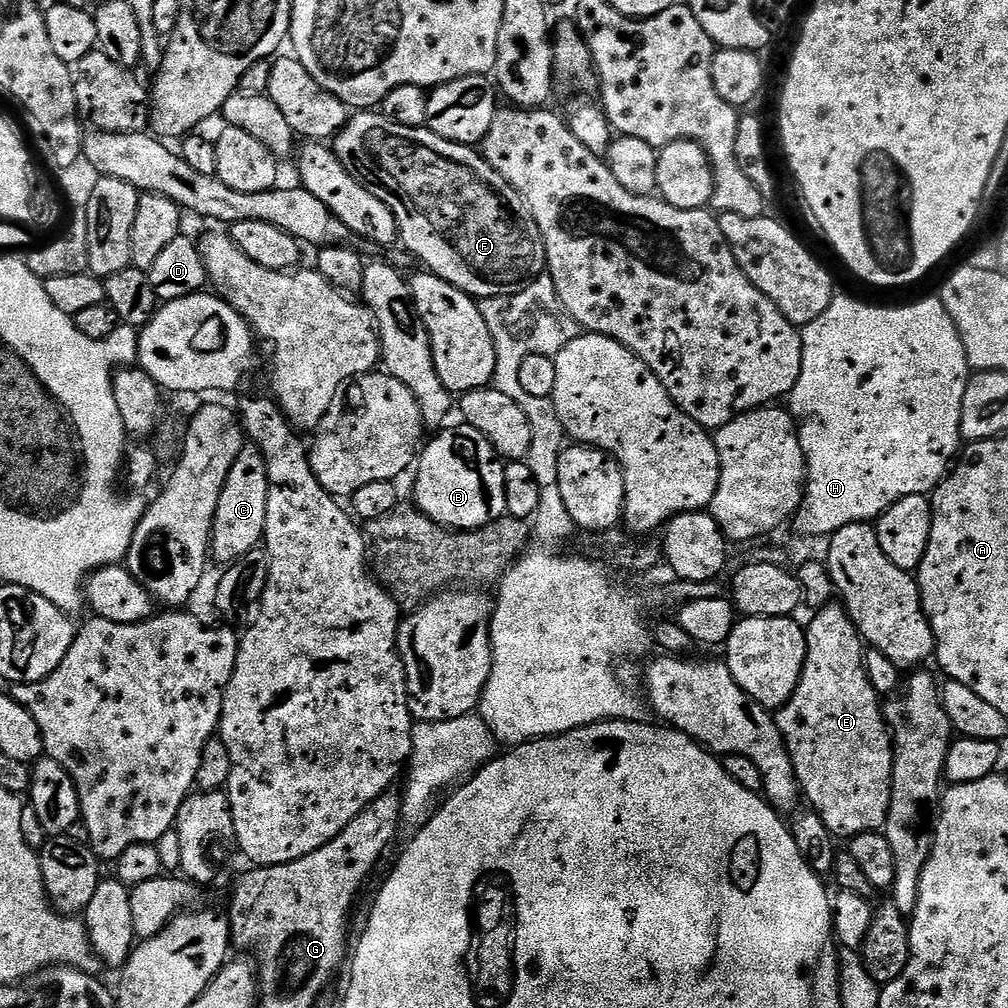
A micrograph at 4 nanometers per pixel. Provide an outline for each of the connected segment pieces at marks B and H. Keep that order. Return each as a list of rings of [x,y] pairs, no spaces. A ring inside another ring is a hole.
[[[457,422],[453,428],[444,426],[432,441],[423,445],[415,465],[416,497],[414,503],[421,512],[425,512],[434,522],[453,530],[471,530],[481,528],[497,520],[506,513],[506,486],[504,485],[504,464],[501,457],[490,446],[490,442],[474,426]]]
[[[833,295],[830,306],[822,314],[818,314],[818,318],[814,318],[814,322],[803,325],[800,333],[800,341],[802,342],[802,370],[798,374],[798,382],[793,386],[790,393],[790,411],[792,417],[796,419],[796,428],[800,431],[800,441],[802,442],[802,454],[804,455],[804,467],[806,469],[806,483],[804,485],[804,500],[800,504],[800,509],[795,514],[794,525],[804,536],[824,536],[823,538],[831,537],[832,533],[842,530],[842,526],[850,526],[851,524],[866,524],[875,521],[882,515],[887,508],[894,502],[898,502],[907,496],[928,496],[935,493],[940,486],[940,481],[948,475],[952,459],[956,456],[956,451],[959,450],[960,444],[962,448],[962,437],[960,435],[960,423],[962,422],[962,398],[966,394],[966,386],[970,379],[970,369],[968,359],[966,358],[966,350],[960,341],[958,330],[954,326],[954,322],[950,318],[950,314],[946,310],[946,306],[938,298],[932,300],[920,300],[917,304],[908,304],[905,308],[875,308],[872,304],[863,304],[860,300],[855,300],[852,296]]]

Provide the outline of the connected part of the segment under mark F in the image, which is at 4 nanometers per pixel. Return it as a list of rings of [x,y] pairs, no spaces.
[[[360,110],[349,119],[343,129],[336,133],[334,151],[338,162],[342,162],[342,166],[349,174],[358,182],[362,182],[362,186],[366,186],[366,190],[370,190],[370,194],[374,194],[374,198],[378,198],[382,202],[386,202],[386,206],[390,206],[390,210],[396,215],[398,222],[399,243],[401,245],[404,243],[424,263],[421,265],[427,271],[442,277],[443,280],[450,282],[456,288],[461,288],[467,296],[480,300],[485,300],[491,296],[513,296],[525,281],[537,275],[538,269],[536,267],[539,264],[541,267],[544,260],[544,243],[532,217],[532,210],[525,204],[524,199],[508,185],[506,178],[502,178],[502,174],[498,174],[498,170],[494,170],[494,166],[487,164],[483,155],[475,147],[467,144],[455,144],[446,138],[438,138],[438,134],[434,134],[426,126],[423,128],[398,126],[387,120],[379,111]]]

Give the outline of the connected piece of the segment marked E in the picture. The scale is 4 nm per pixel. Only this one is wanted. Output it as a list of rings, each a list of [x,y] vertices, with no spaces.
[[[833,602],[824,608],[817,608],[813,616],[816,617],[809,624],[806,624],[804,634],[806,638],[806,658],[802,666],[800,681],[792,697],[775,713],[774,719],[788,747],[788,753],[794,766],[796,783],[800,785],[803,799],[806,798],[812,803],[809,804],[811,811],[817,812],[822,818],[822,822],[826,822],[826,826],[831,830],[833,837],[840,838],[840,836],[845,836],[845,838],[851,838],[863,832],[875,832],[883,829],[886,822],[888,811],[890,810],[890,790],[892,789],[892,738],[888,730],[888,723],[884,720],[881,697],[874,690],[874,686],[868,680],[868,675],[864,669],[866,645],[860,635],[860,631],[857,630],[854,622],[849,618],[848,611],[845,610],[843,603]]]

